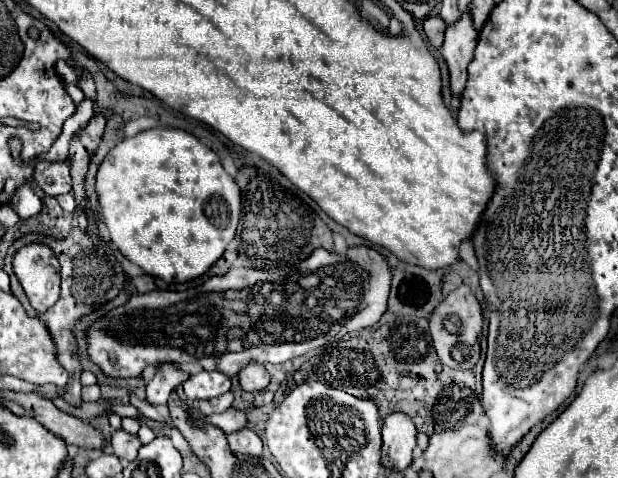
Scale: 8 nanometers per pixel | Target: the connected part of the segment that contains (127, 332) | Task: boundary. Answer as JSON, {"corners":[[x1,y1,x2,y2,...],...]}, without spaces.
{"corners":[[231,268,223,276,209,278,203,286,195,286,183,292,165,292,153,290,147,294,135,294,129,302,121,308,111,310,105,318,95,322,89,330,89,356,91,360,113,378,129,378,139,376,145,366,153,364,159,366,161,362,173,362,181,366,195,366,203,370,217,370,225,376,233,378,245,364,257,360,261,364,281,364,295,356,301,356,313,348,319,348,327,342,319,334,265,334,263,330,263,294,261,286,271,282,271,275,279,275,269,270,255,270,255,268]]}

